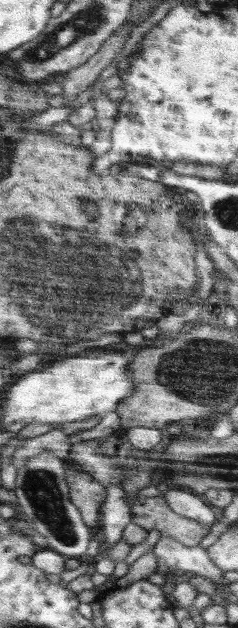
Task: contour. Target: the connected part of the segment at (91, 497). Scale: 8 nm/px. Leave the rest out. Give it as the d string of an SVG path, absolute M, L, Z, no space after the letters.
M66 466L65 479L70 491L70 501L79 509L83 523L93 532L98 532L99 507L107 497L105 487L95 481L93 476L75 466Z

